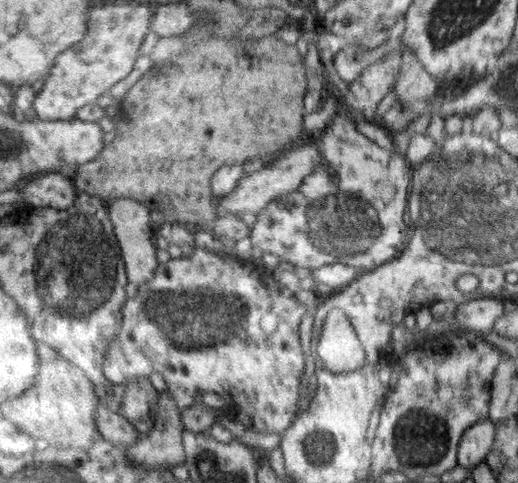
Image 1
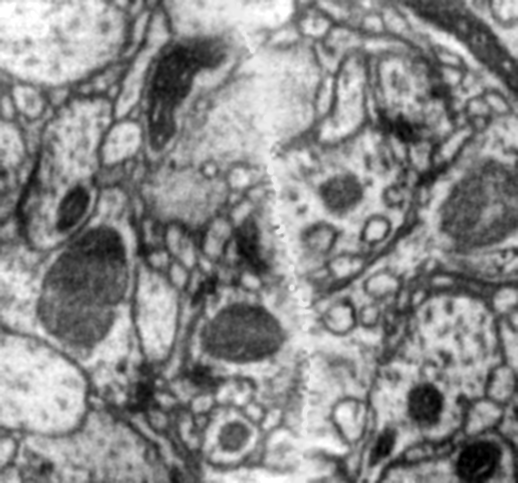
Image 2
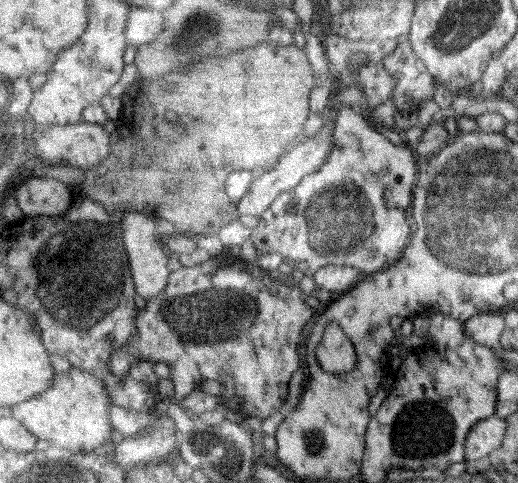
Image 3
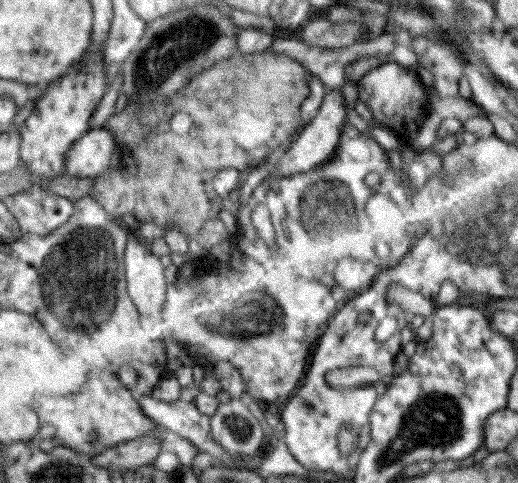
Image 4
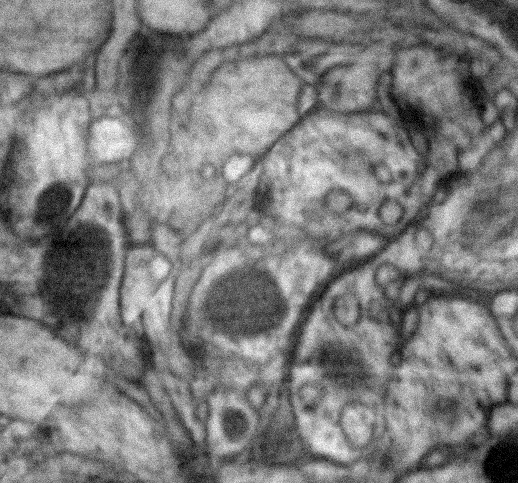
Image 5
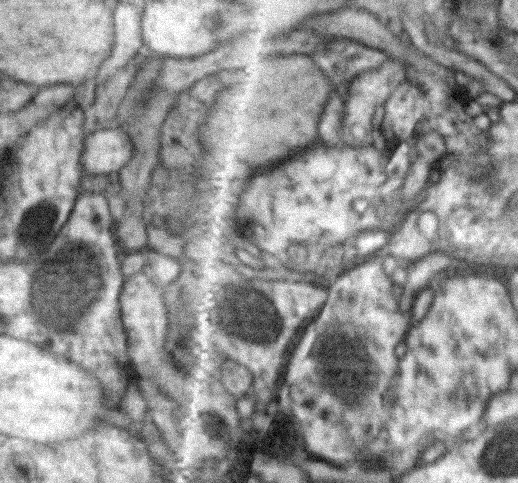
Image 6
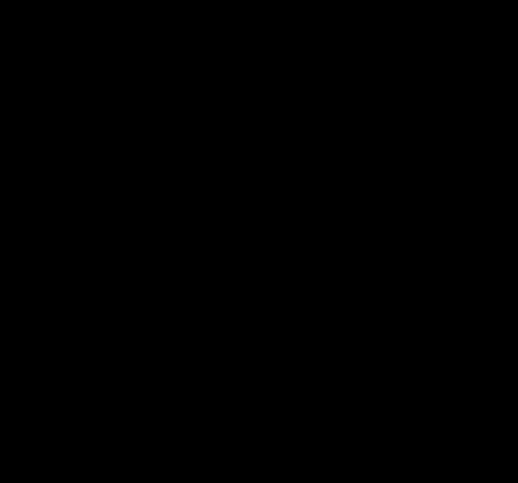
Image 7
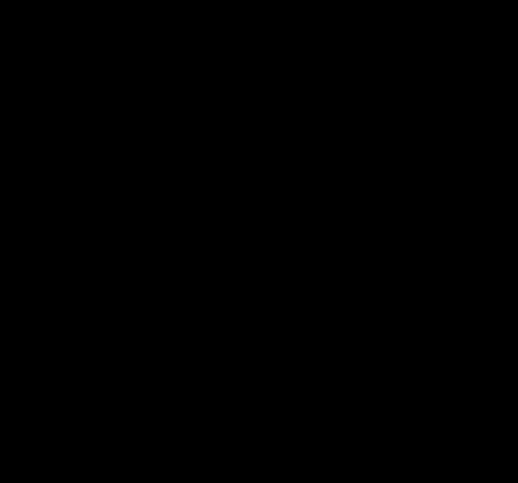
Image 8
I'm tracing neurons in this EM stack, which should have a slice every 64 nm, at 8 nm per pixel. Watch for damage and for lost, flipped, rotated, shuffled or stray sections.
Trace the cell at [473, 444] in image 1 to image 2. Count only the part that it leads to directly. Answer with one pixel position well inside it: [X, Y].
[485, 414]

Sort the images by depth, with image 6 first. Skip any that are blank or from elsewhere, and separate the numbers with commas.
6, 5, 2, 4, 3, 1

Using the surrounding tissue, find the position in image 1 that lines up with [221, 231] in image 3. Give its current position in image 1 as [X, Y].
[210, 224]

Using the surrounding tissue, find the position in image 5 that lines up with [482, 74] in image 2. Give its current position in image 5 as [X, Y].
[512, 62]

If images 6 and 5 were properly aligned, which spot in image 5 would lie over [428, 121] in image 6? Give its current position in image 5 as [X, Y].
[439, 126]

